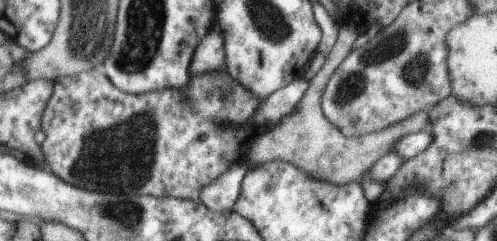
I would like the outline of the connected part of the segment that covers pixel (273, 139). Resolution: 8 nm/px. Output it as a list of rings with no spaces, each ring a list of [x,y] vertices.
[[[341,23],[338,30],[338,38],[326,56],[323,69],[317,72],[308,82],[308,91],[299,102],[297,108],[283,119],[274,130],[259,134],[257,143],[247,149],[251,151],[251,163],[259,165],[269,161],[285,161],[299,167],[307,175],[315,175],[317,179],[328,180],[333,185],[345,185],[345,183],[360,183],[361,177],[368,172],[383,155],[391,152],[393,145],[403,139],[405,135],[419,133],[428,128],[429,115],[426,111],[416,113],[412,118],[404,122],[396,123],[385,130],[373,134],[364,135],[361,138],[347,138],[341,131],[323,115],[321,100],[324,89],[328,85],[333,72],[341,65],[341,62],[352,52],[353,43],[362,31],[354,24]]]

